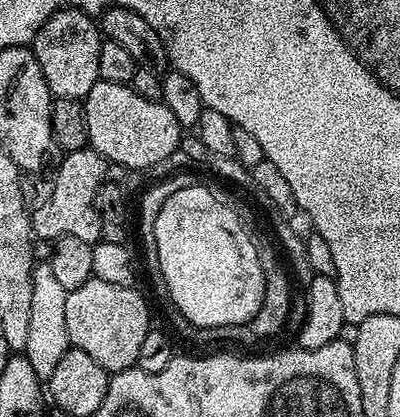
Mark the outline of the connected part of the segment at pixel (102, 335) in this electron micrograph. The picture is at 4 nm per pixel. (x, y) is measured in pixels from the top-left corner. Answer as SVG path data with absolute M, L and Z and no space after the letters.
M92 278L65 298L65 330L69 330L71 347L85 350L109 374L135 367L141 341L153 327L147 300L139 291L138 287L112 286Z

